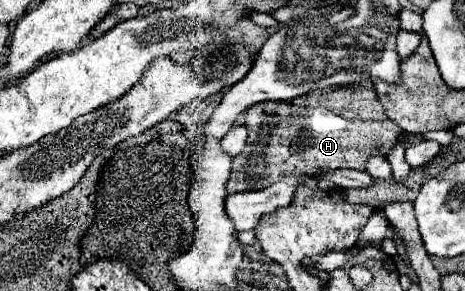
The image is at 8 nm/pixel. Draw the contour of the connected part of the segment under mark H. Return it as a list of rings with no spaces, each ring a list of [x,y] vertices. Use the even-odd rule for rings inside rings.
[[[354,85],[354,87],[338,87],[330,93],[322,95],[300,95],[290,101],[266,101],[256,103],[246,111],[246,123],[248,127],[248,143],[244,145],[242,153],[234,157],[232,175],[228,181],[228,193],[242,193],[242,191],[258,191],[276,181],[284,171],[286,173],[306,173],[314,175],[320,171],[334,171],[334,169],[364,169],[366,161],[372,155],[386,155],[402,129],[394,125],[380,101],[376,99],[374,89]]]

